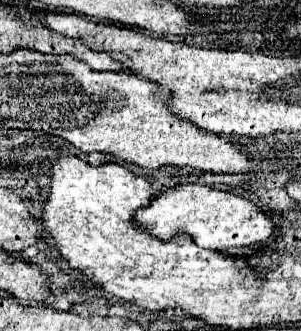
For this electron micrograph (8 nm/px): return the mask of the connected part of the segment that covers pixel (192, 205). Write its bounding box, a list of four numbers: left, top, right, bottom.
[134,184,274,250]

